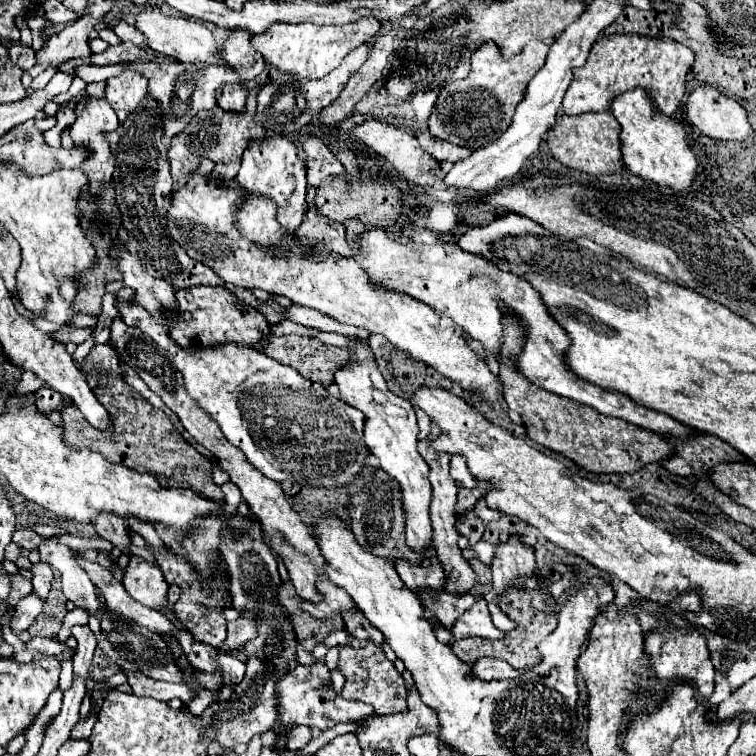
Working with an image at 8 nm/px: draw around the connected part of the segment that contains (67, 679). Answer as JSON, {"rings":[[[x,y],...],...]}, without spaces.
{"rings":[[[65,660],[61,662],[61,666],[58,686],[64,692],[71,687],[73,682],[73,663],[70,660]]]}

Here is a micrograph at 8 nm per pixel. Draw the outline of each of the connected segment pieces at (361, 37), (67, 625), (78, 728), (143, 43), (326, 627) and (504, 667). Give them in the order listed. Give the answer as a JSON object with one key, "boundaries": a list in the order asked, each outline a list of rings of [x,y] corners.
{"boundaries":[[[[360,19],[358,23],[342,25],[342,27],[324,27],[324,25],[314,25],[314,23],[296,23],[296,25],[272,25],[260,35],[254,35],[252,47],[266,59],[268,65],[272,65],[278,71],[302,75],[304,79],[322,79],[326,77],[332,69],[340,65],[340,61],[366,43],[376,31],[380,29],[380,23],[376,19]]],[[[76,607],[74,611],[70,611],[64,617],[64,621],[62,621],[64,629],[72,629],[74,625],[88,625],[88,613],[84,609],[80,609],[80,607]]],[[[90,713],[88,719],[81,719],[72,729],[70,738],[74,740],[89,738],[92,729],[97,721],[97,716],[94,713]]],[[[122,21],[122,23],[114,29],[114,33],[116,33],[122,41],[130,41],[130,43],[142,47],[142,49],[148,49],[148,41],[146,41],[146,37],[142,37],[140,31],[138,31],[134,25],[128,25],[126,21]]],[[[294,613],[292,615],[292,623],[294,623],[294,631],[296,631],[296,637],[298,637],[298,643],[308,653],[318,645],[316,635],[328,635],[332,631],[344,629],[342,617],[336,617],[336,619],[314,619],[308,613]]],[[[478,659],[478,663],[472,665],[472,675],[484,681],[494,681],[494,679],[502,681],[524,675],[524,669],[514,669],[510,663],[504,663],[502,659]]]]}

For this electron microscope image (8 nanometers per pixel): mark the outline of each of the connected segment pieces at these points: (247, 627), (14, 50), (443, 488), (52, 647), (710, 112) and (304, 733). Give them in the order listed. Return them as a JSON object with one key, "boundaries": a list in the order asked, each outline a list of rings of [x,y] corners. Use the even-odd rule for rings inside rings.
{"boundaries":[[[[240,617],[236,621],[230,621],[228,623],[228,637],[220,647],[220,653],[230,653],[230,651],[242,647],[248,639],[252,639],[252,635],[256,635],[256,627],[250,619]]],[[[12,45],[12,47],[8,47],[8,57],[22,71],[28,71],[30,67],[36,65],[36,53],[30,47],[26,47],[26,45]]],[[[428,439],[418,443],[418,451],[424,457],[424,461],[430,465],[430,483],[432,483],[432,523],[434,523],[434,547],[436,547],[436,555],[444,567],[446,573],[446,587],[444,591],[450,595],[466,595],[470,593],[470,589],[476,585],[476,573],[470,567],[470,563],[464,559],[462,549],[458,547],[458,539],[460,539],[460,531],[456,529],[456,481],[450,477],[448,469],[450,469],[450,455],[438,453],[432,447],[428,447]]],[[[34,637],[30,643],[26,643],[26,649],[30,649],[30,651],[38,649],[48,657],[52,657],[52,655],[58,655],[60,659],[72,657],[72,649],[68,649],[66,645],[60,645],[56,639],[46,639],[46,637]]],[[[696,87],[686,103],[688,119],[708,137],[744,141],[754,135],[746,109],[712,87]]],[[[298,725],[298,727],[292,727],[292,731],[290,731],[290,735],[288,735],[288,747],[292,747],[292,751],[294,749],[302,749],[302,747],[306,747],[306,743],[310,743],[310,729],[308,727],[302,727],[302,725]]]]}

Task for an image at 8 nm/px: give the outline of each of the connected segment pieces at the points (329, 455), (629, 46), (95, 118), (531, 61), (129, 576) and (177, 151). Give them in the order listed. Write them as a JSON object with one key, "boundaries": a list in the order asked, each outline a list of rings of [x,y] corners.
{"boundaries":[[[[120,303],[118,311],[130,327],[138,327],[142,333],[152,337],[162,349],[166,349],[172,355],[172,361],[176,369],[182,373],[184,387],[192,399],[200,405],[202,411],[206,411],[222,429],[224,437],[242,453],[246,459],[266,477],[274,481],[292,481],[296,483],[298,477],[302,485],[306,487],[346,487],[350,483],[356,483],[362,475],[362,461],[370,455],[370,449],[364,447],[362,435],[364,435],[364,423],[366,417],[356,407],[336,399],[322,387],[320,383],[314,383],[306,377],[302,377],[292,367],[286,367],[268,355],[244,349],[244,347],[196,347],[196,351],[186,351],[180,345],[176,345],[166,331],[140,307],[134,303]]],[[[636,33],[600,37],[590,51],[588,63],[576,69],[576,75],[562,101],[562,113],[582,115],[610,111],[612,99],[624,91],[642,87],[652,97],[660,113],[672,115],[686,93],[686,75],[692,67],[692,61],[694,51],[668,37],[644,37]]],[[[90,99],[86,109],[82,111],[82,115],[74,121],[74,125],[70,129],[70,137],[74,139],[76,147],[88,151],[88,157],[82,163],[82,171],[90,179],[92,197],[98,197],[98,189],[104,183],[112,183],[114,181],[114,157],[110,153],[110,143],[106,141],[106,133],[112,133],[116,129],[118,129],[118,117],[116,117],[116,113],[112,111],[112,107],[108,105],[106,99]]],[[[531,41],[519,54],[504,61],[494,43],[484,43],[472,55],[472,69],[468,77],[454,81],[440,91],[428,119],[430,135],[440,141],[472,149],[480,149],[496,141],[508,129],[516,103],[520,103],[530,79],[544,65],[549,49],[541,41]]],[[[136,555],[130,557],[122,585],[134,601],[150,609],[162,611],[164,607],[170,605],[168,603],[168,583],[162,571]]],[[[252,89],[248,93],[248,105],[244,115],[228,115],[226,111],[220,111],[220,107],[216,107],[216,111],[208,111],[208,115],[200,115],[196,123],[190,123],[184,135],[178,135],[176,139],[172,139],[168,157],[170,157],[172,179],[176,183],[176,189],[182,189],[184,185],[188,185],[188,177],[192,177],[192,173],[200,169],[200,163],[204,157],[214,161],[212,175],[216,175],[216,179],[222,179],[224,183],[234,181],[240,169],[240,159],[244,151],[248,149],[250,141],[262,141],[266,137],[266,129],[252,121],[256,113],[256,95],[258,95],[258,89]]]]}

